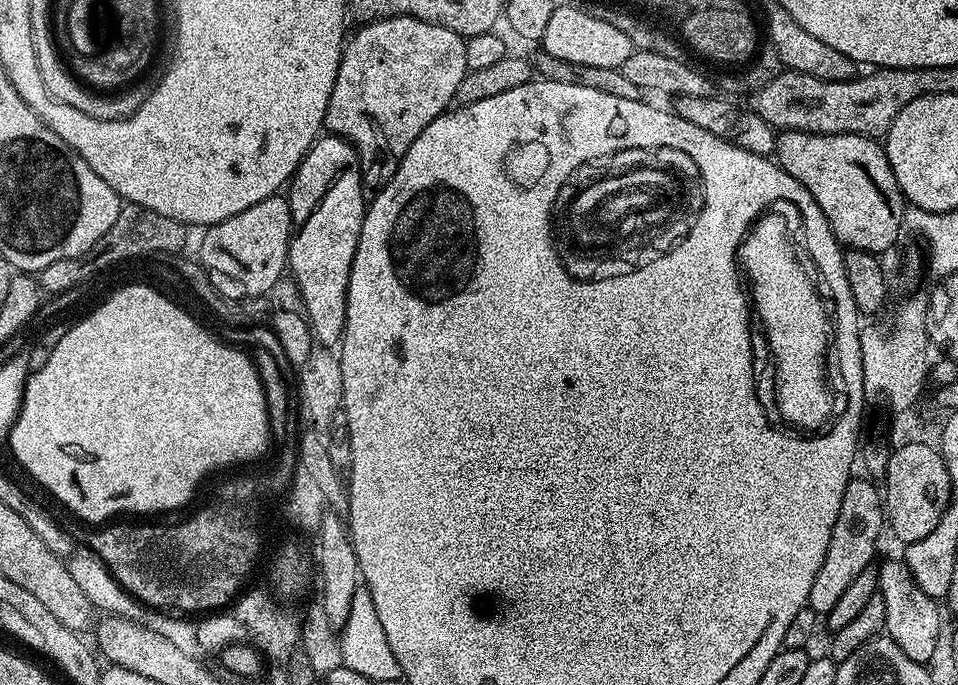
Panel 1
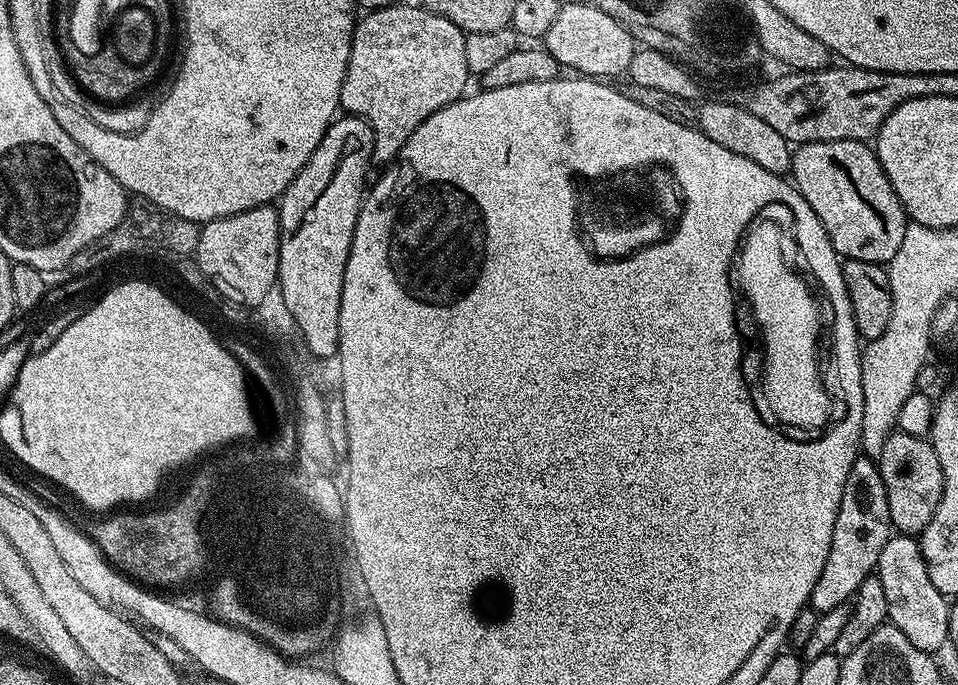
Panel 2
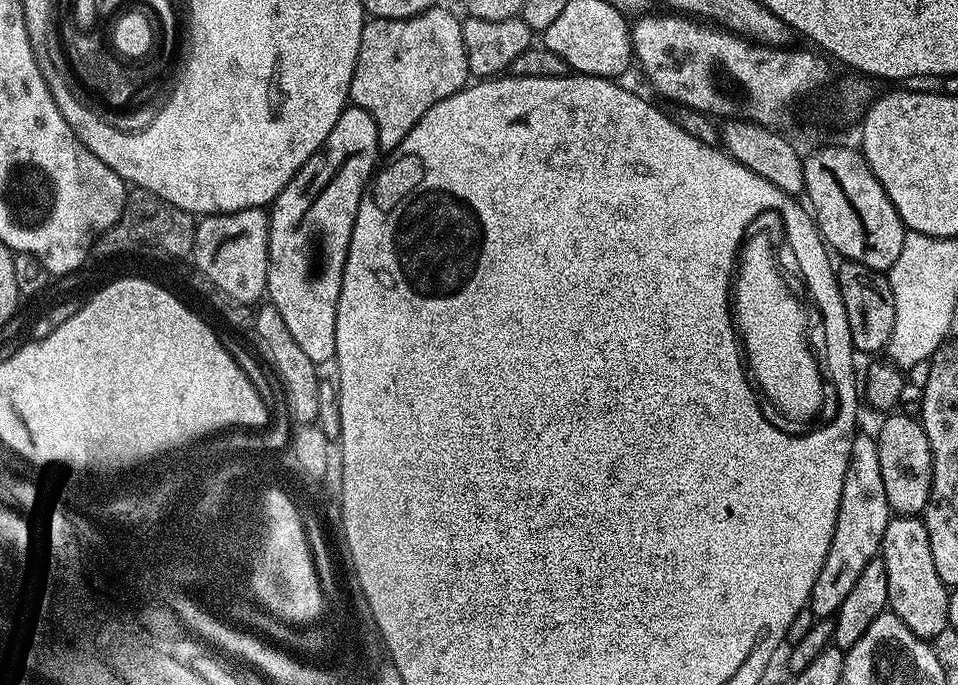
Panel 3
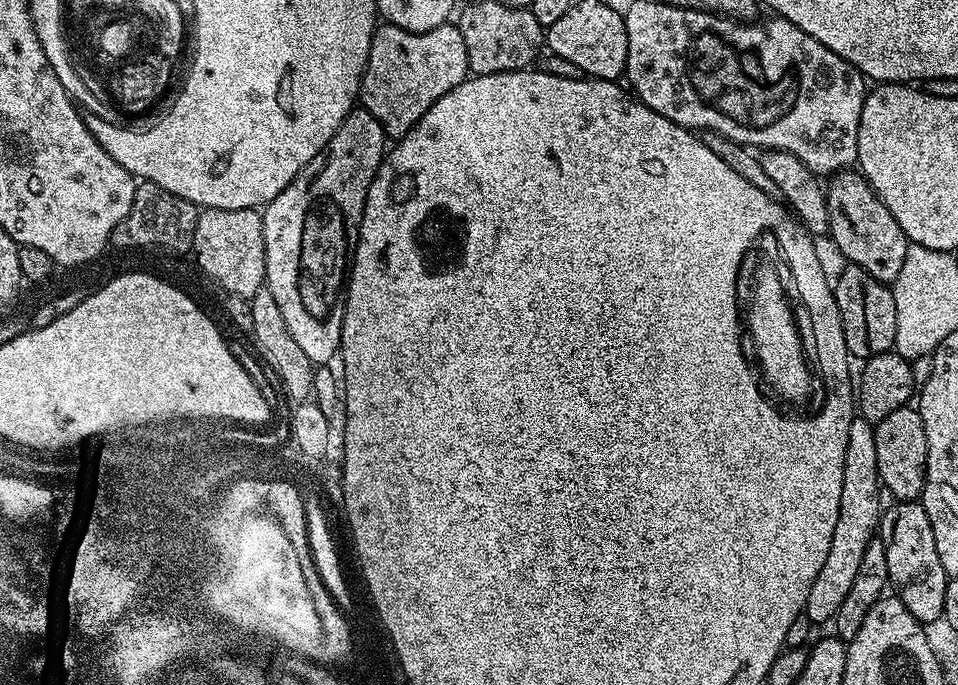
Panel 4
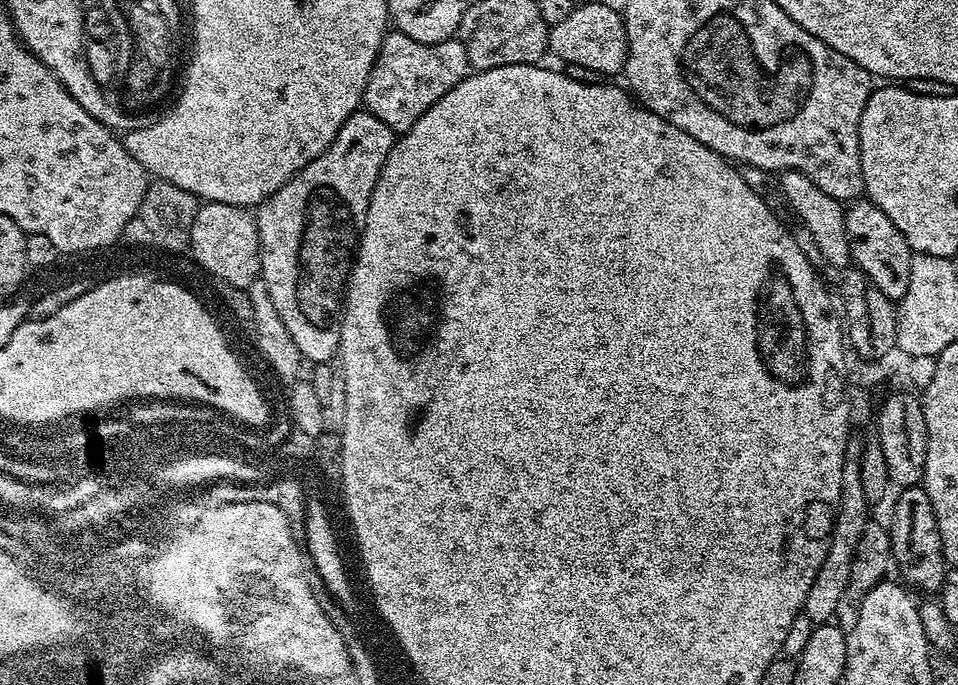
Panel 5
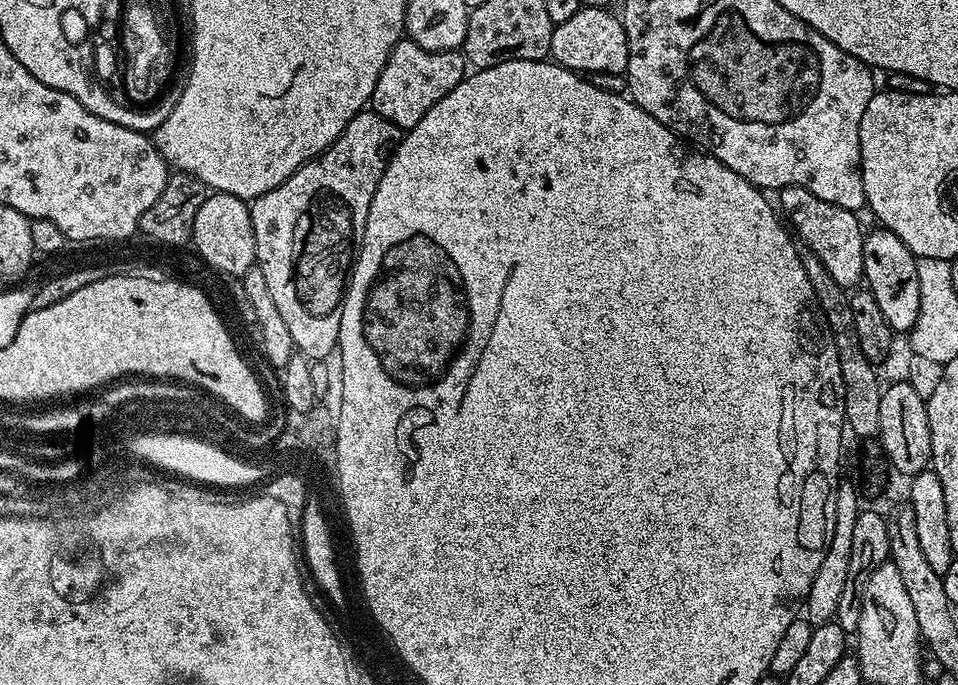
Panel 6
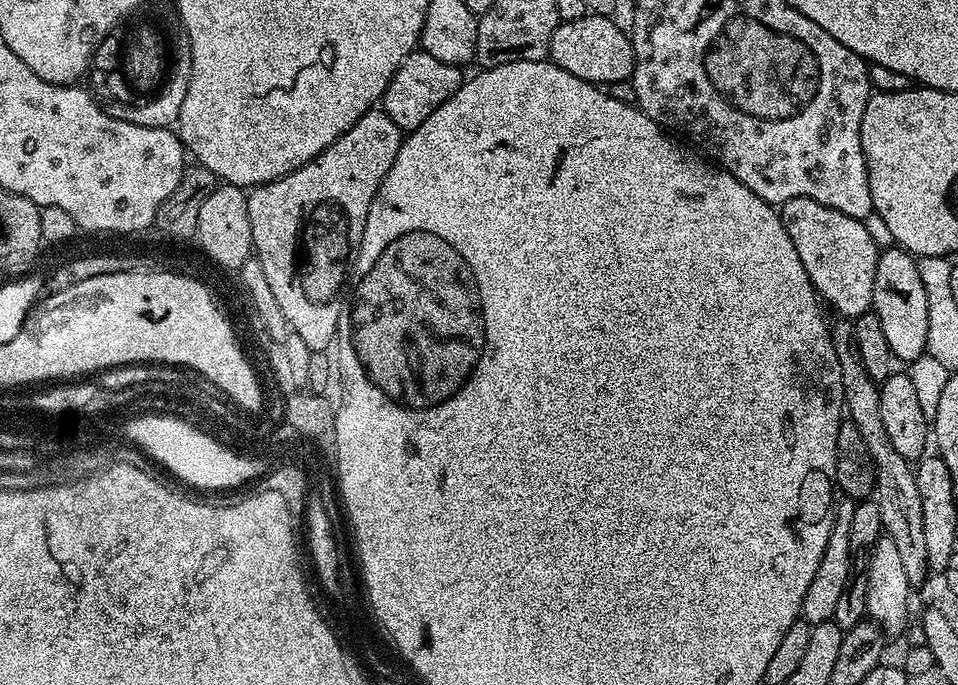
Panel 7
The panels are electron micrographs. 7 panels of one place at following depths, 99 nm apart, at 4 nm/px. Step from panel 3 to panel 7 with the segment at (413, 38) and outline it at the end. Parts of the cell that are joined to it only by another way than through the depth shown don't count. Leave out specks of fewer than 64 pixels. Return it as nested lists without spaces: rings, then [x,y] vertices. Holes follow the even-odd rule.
[[[422,50],[412,52],[398,66],[398,70],[390,78],[390,82],[384,91],[382,110],[401,130],[411,130],[422,126],[446,98],[453,96],[460,85],[464,83],[466,76],[457,65],[438,62],[431,54]]]

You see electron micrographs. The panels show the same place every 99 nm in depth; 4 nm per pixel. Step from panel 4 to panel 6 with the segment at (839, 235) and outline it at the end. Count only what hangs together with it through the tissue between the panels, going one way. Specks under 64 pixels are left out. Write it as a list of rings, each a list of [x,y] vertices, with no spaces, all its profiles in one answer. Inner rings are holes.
[[[876,226],[864,237],[862,262],[867,291],[874,294],[874,302],[882,310],[882,318],[892,327],[893,333],[911,332],[914,322],[918,322],[918,266],[916,255],[889,228]]]

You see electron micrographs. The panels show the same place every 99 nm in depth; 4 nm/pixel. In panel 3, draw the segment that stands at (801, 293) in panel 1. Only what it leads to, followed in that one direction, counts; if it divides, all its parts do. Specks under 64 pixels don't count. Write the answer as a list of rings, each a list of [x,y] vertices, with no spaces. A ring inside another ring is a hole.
[[[751,236],[743,241],[734,272],[734,324],[742,341],[742,352],[755,387],[762,396],[764,391],[763,399],[768,399],[778,411],[804,420],[814,415],[824,400],[821,365],[818,360],[816,365],[808,349],[808,340],[804,337],[804,308],[780,273],[771,238]]]

